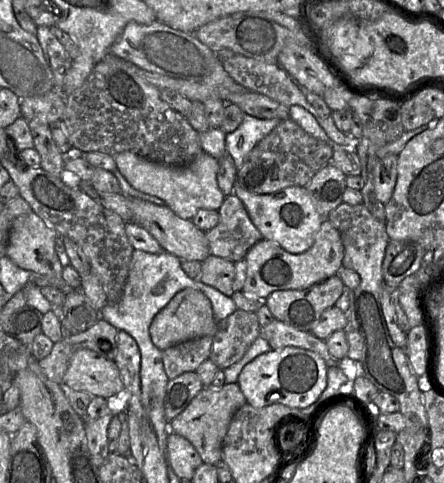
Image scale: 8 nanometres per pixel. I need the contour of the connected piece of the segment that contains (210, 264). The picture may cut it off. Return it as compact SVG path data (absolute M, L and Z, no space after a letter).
M210 255L201 262L199 281L209 285L222 294L232 297L235 293L233 282L235 278L235 263L227 259Z

